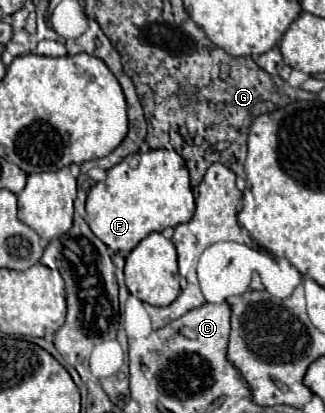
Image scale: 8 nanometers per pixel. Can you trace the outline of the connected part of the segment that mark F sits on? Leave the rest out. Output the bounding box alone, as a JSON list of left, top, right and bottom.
[86,150,194,254]

